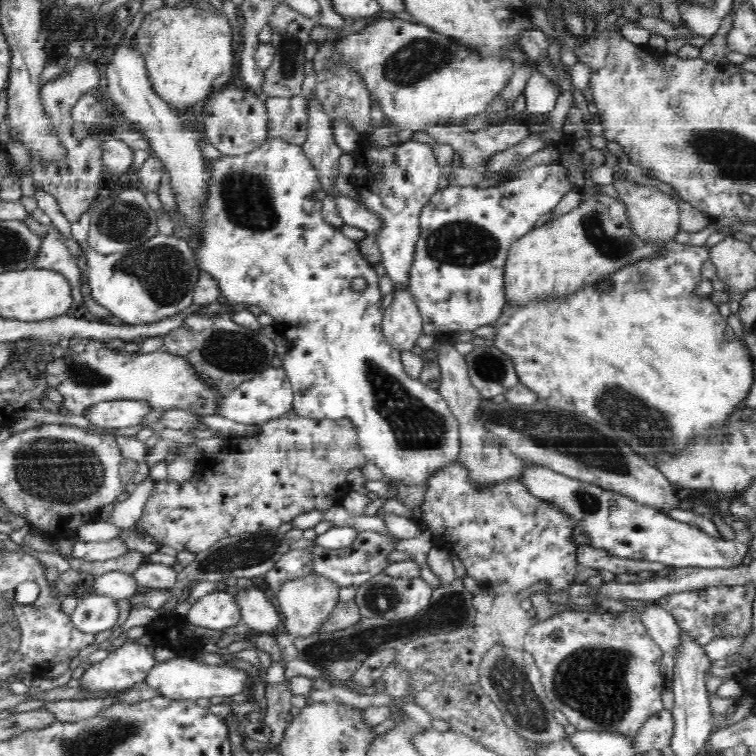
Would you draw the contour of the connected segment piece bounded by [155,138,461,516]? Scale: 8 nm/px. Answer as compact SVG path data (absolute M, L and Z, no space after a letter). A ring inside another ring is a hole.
M268 138L262 146L255 148L252 152L234 154L234 156L232 154L220 154L218 158L204 158L203 170L206 171L207 179L201 194L201 201L197 204L197 218L192 221L189 214L182 210L181 202L175 199L174 206L170 210L166 204L156 208L155 223L158 233L188 243L197 265L200 267L201 274L207 274L213 279L223 300L235 304L254 304L259 306L262 312L273 316L277 328L291 342L289 350L284 355L283 370L292 382L294 389L293 410L303 417L318 420L321 418L350 419L358 432L359 445L366 460L378 463L378 466L382 467L385 480L398 479L398 481L402 481L402 488L400 488L396 499L411 508L417 516L414 508L418 498L421 498L421 489L418 489L418 483L422 482L432 469L460 457L459 422L438 389L432 389L428 385L422 384L419 379L413 380L406 374L404 364L400 359L401 350L386 341L383 333L383 314L385 311L381 305L382 295L380 295L378 286L380 277L376 275L373 265L363 257L358 241L350 240L346 236L338 236L340 232L334 226L326 224L325 218L321 214L323 200L316 196L316 192L322 188L320 172L308 159L302 145L287 142L284 138ZM358 277L364 277L366 280L364 292L354 292L351 289L352 282Z

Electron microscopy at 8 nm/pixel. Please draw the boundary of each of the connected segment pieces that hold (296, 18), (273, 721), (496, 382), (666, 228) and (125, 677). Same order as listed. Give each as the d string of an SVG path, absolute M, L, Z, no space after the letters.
M282 4L276 10L276 14L272 14L268 23L272 25L271 41L275 48L275 55L271 63L263 70L262 95L267 98L300 95L302 94L302 86L304 86L304 78L306 78L304 73L306 72L306 62L308 62L304 48L310 40L310 32L317 26L316 20Z
M280 680L278 684L266 685L267 718L266 724L272 727L272 738L267 743L269 749L276 748L280 744L286 729L288 728L288 715L295 712L292 704L292 686L290 680Z
M495 344L474 345L464 358L469 380L479 390L480 395L494 397L505 394L521 383L514 359Z
M612 180L614 190L618 196L629 206L629 215L633 219L633 226L643 238L654 240L668 240L674 238L679 231L680 223L680 198L672 191L664 191L656 184L640 184L634 180Z
M146 639L126 640L100 662L94 662L83 673L82 685L90 689L127 687L146 679L150 669L157 665L154 652Z

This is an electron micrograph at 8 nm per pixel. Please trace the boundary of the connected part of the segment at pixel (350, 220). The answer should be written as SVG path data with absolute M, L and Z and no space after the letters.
M339 193L334 194L332 199L346 225L361 229L369 235L378 232L378 219L358 201Z

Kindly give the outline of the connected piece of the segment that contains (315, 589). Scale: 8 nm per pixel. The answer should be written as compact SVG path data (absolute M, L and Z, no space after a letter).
M312 570L304 575L286 578L278 585L276 600L280 611L285 616L283 630L288 634L298 634L300 637L314 635L314 631L322 622L328 620L328 616L336 609L340 602L340 590L342 586L324 574Z

